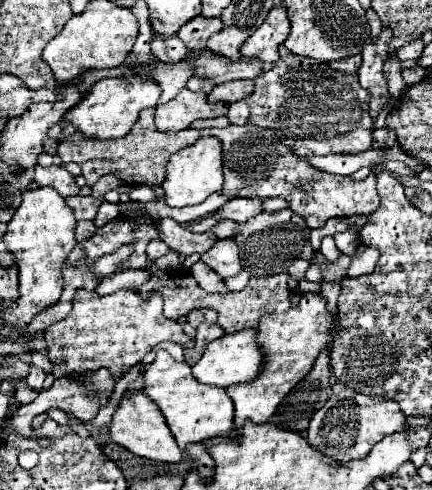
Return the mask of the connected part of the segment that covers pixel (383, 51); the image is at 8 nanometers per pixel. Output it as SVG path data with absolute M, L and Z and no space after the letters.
M383 25L379 37L375 41L370 41L367 45L363 46L362 64L359 69L359 81L361 87L369 91L371 101L371 117L375 119L381 105L387 101L387 77L383 73L383 65L391 59L389 57L389 43L391 43L392 29L389 25Z

